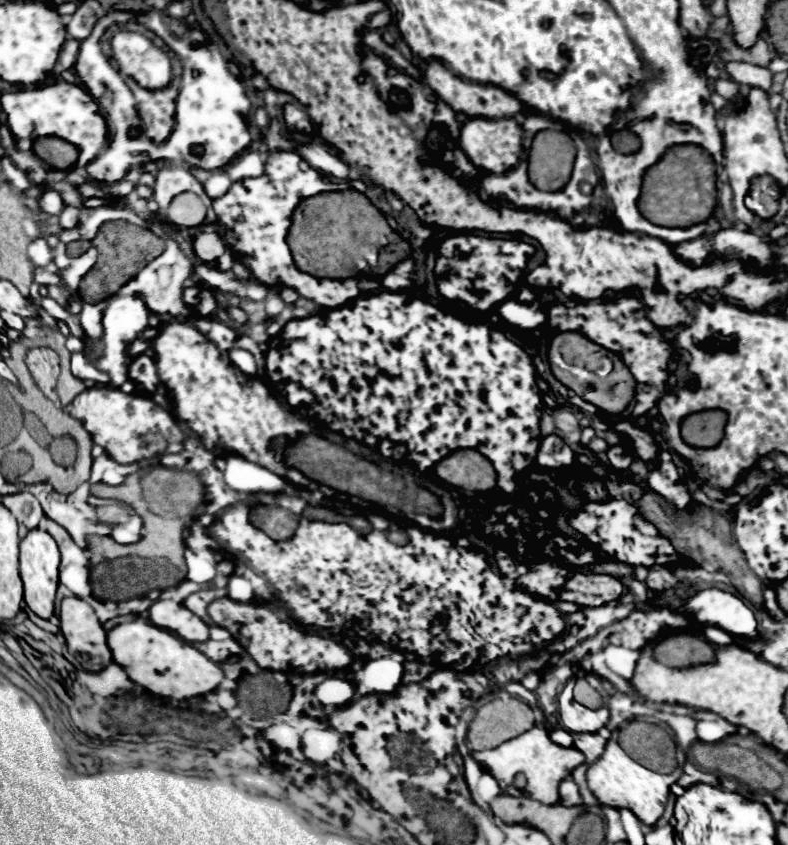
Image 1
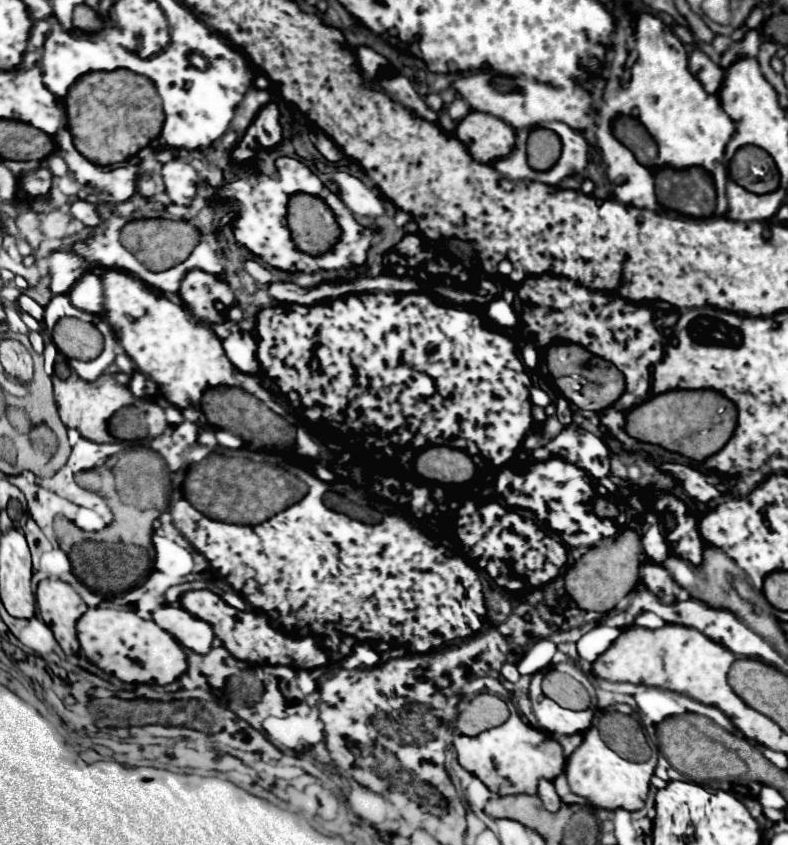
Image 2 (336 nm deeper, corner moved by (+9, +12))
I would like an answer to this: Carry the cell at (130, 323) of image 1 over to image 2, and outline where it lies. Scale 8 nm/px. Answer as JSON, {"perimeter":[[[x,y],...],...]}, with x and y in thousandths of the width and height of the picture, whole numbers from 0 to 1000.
{"perimeter":[[[117,322],[107,324],[86,343],[86,353],[89,353],[91,362],[96,362],[107,369],[114,369],[114,372],[127,372],[129,369],[129,357],[132,357],[129,331]]]}

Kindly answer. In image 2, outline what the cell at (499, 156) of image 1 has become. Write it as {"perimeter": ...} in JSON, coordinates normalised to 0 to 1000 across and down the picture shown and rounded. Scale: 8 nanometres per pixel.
{"perimeter":[[[589,140],[579,149],[581,166],[607,192],[627,192],[652,175],[655,159],[635,140]]]}

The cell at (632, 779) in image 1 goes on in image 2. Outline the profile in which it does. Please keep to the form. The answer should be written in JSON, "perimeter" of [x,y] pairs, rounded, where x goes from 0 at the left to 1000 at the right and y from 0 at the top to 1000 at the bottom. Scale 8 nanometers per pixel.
{"perimeter":[[[746,862],[741,866],[739,883],[734,883],[734,888],[728,888],[728,892],[721,897],[716,916],[721,921],[723,935],[744,944],[751,954],[766,956],[766,959],[789,956],[789,959],[805,961],[817,954],[830,909],[832,909],[832,895],[827,895],[822,902],[815,902],[815,904],[797,902],[764,878],[756,862]]]}

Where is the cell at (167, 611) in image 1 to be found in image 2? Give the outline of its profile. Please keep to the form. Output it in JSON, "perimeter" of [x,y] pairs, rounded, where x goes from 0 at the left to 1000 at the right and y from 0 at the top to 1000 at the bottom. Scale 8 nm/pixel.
{"perimeter":[[[211,717],[193,727],[193,734],[206,741],[213,750],[223,755],[223,760],[249,774],[264,774],[272,760],[269,741],[259,734],[239,727],[228,717]]]}

